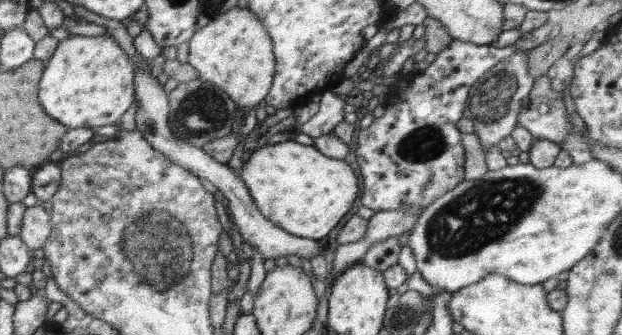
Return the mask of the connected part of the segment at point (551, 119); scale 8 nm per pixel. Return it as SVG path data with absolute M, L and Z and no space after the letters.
M542 75L535 80L529 105L522 108L518 124L531 133L535 140L546 139L561 148L572 128L564 106L564 95L553 89L551 79Z

